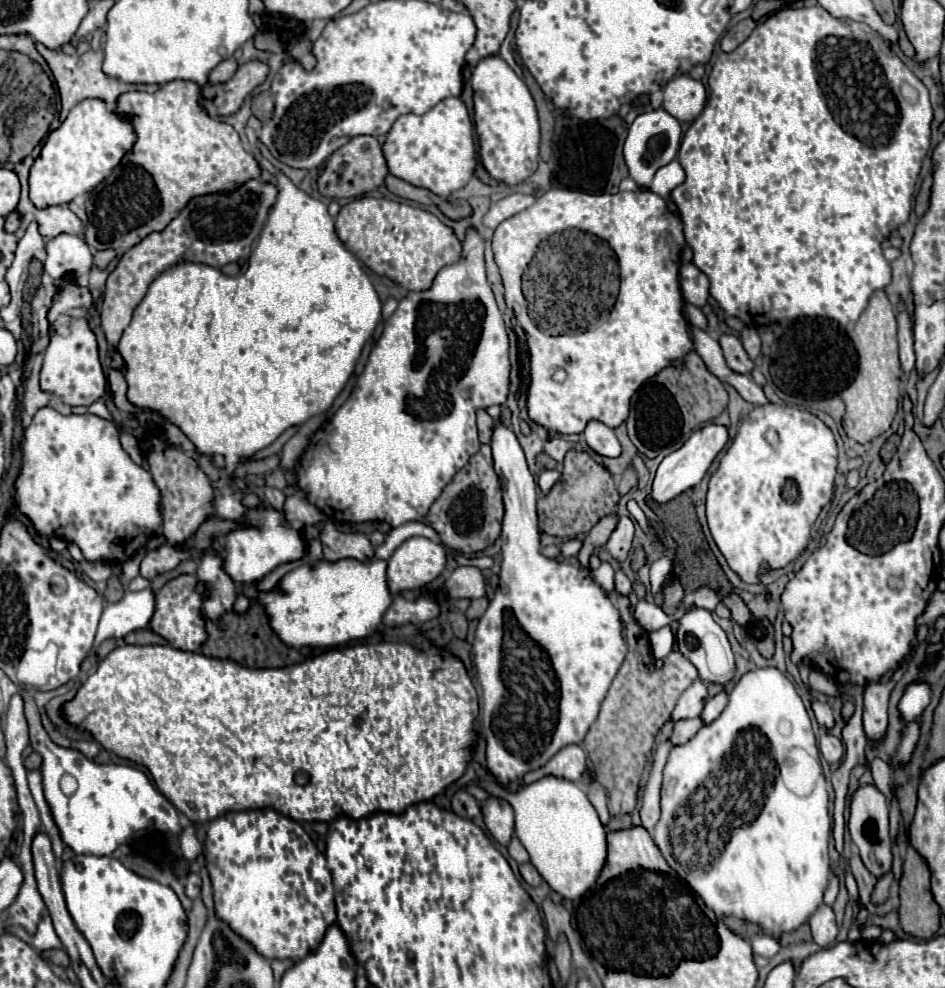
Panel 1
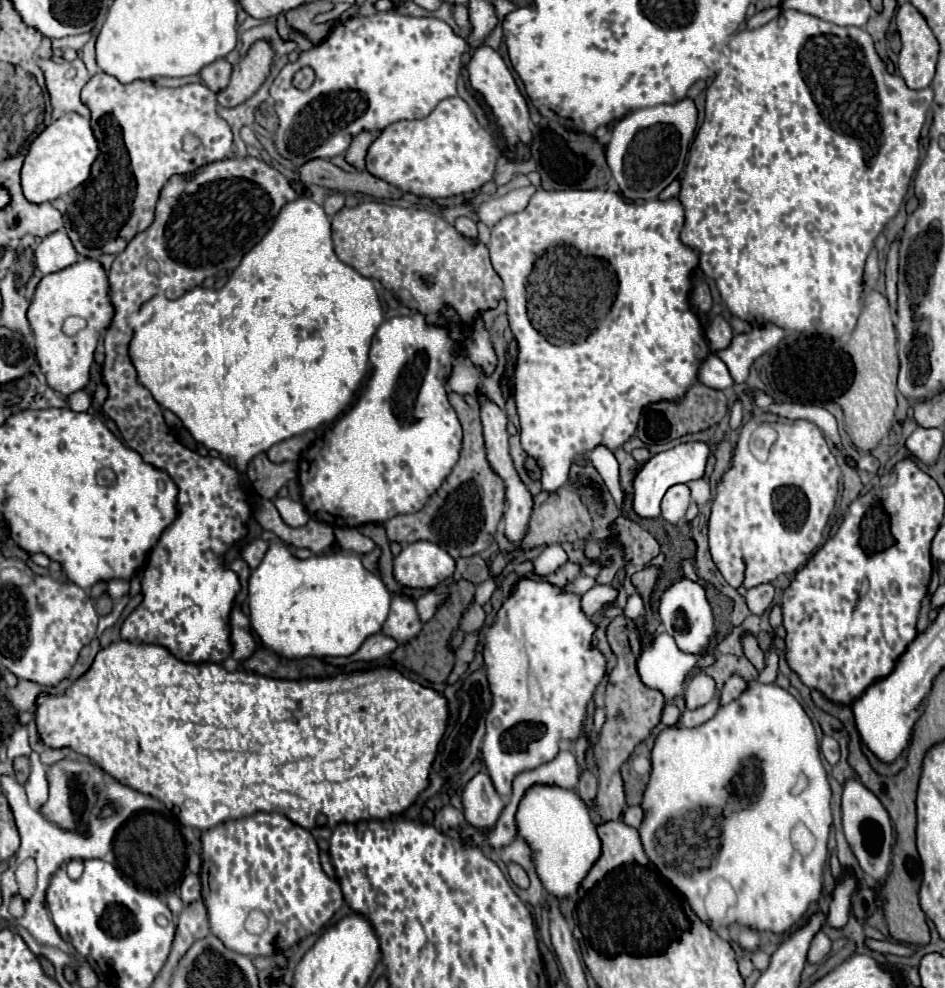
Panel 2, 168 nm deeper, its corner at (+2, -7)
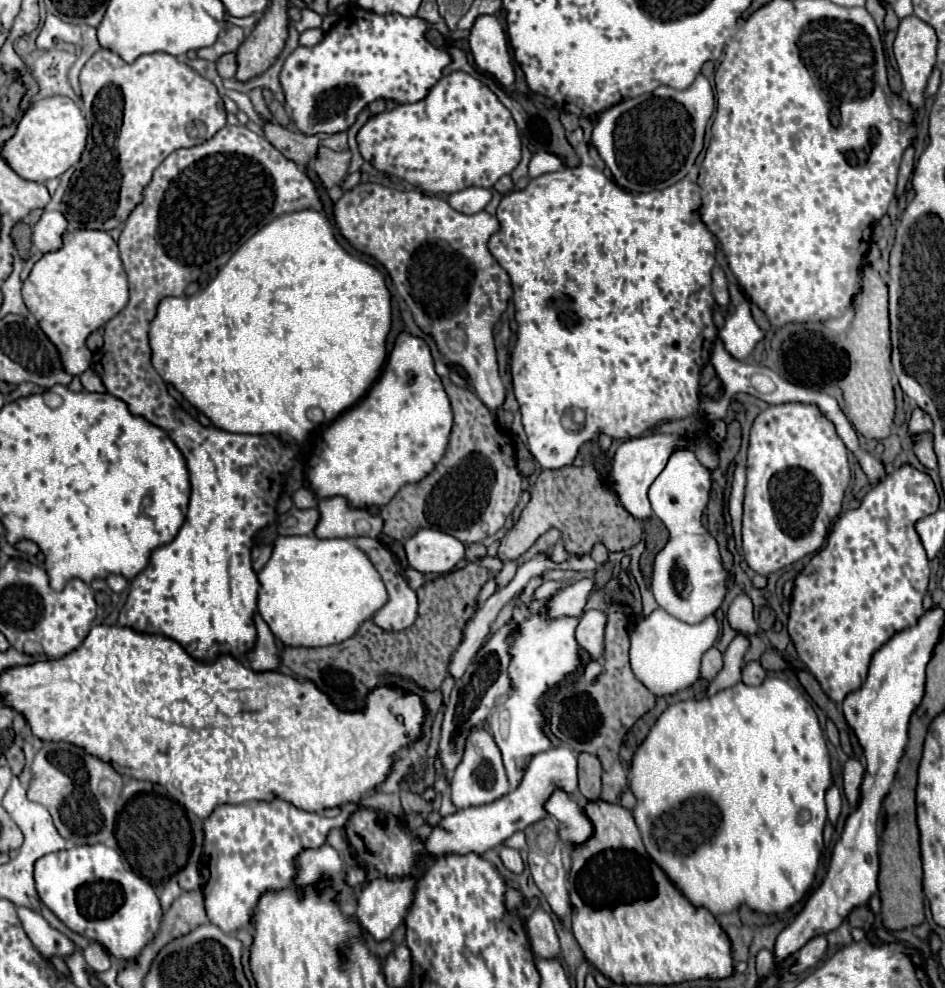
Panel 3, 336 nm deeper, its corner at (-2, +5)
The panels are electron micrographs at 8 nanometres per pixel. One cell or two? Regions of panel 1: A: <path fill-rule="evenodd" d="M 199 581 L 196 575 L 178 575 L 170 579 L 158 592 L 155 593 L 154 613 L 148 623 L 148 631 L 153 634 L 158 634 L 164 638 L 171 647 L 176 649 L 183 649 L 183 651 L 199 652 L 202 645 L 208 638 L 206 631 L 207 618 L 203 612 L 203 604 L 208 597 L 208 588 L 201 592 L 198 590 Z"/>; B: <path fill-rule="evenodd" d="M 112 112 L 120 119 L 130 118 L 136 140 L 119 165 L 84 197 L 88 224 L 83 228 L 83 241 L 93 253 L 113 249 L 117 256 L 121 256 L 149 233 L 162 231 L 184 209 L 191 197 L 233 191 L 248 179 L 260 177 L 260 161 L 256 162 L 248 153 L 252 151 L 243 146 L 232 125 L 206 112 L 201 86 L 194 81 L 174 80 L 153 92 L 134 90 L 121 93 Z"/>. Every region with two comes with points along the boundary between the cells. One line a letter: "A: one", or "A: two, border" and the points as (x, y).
A: one
B: one

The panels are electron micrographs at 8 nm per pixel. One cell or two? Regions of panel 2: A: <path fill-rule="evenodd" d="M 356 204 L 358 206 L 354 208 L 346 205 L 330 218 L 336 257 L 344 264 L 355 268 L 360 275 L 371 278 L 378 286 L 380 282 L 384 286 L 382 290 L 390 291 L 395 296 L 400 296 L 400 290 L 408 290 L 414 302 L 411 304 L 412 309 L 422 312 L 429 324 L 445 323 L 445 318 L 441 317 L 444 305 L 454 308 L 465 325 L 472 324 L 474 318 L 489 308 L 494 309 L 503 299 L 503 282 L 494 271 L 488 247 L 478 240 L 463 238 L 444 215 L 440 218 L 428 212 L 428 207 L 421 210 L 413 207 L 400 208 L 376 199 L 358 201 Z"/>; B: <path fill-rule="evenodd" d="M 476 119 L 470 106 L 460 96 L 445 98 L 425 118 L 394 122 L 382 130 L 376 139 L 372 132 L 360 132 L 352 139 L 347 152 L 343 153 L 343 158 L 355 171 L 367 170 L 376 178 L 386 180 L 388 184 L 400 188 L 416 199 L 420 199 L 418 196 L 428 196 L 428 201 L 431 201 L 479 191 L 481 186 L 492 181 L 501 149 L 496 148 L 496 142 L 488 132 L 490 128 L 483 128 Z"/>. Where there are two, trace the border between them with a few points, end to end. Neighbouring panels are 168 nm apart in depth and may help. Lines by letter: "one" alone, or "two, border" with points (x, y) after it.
A: one
B: two, border (375, 139), (370, 144), (365, 157), (365, 167), (367, 169)

